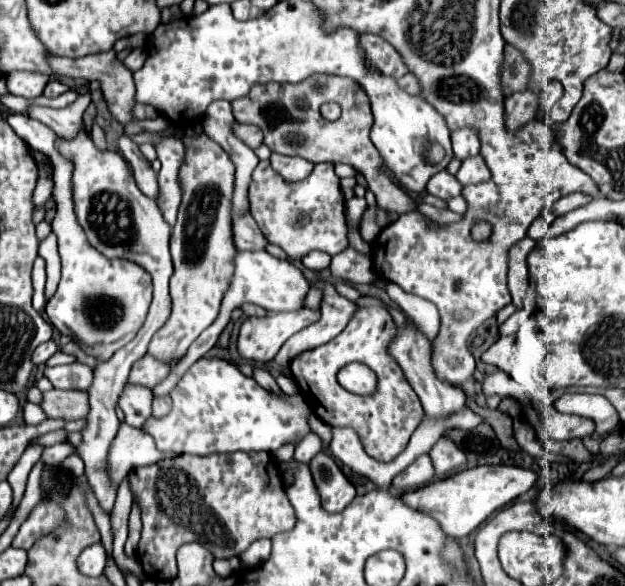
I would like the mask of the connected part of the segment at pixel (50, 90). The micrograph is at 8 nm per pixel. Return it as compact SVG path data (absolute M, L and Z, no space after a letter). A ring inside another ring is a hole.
M49 80L49 84L45 86L45 92L43 92L43 94L49 96L49 98L55 98L55 96L67 92L67 90L69 90L67 84L61 84L61 82L57 82L57 80Z

